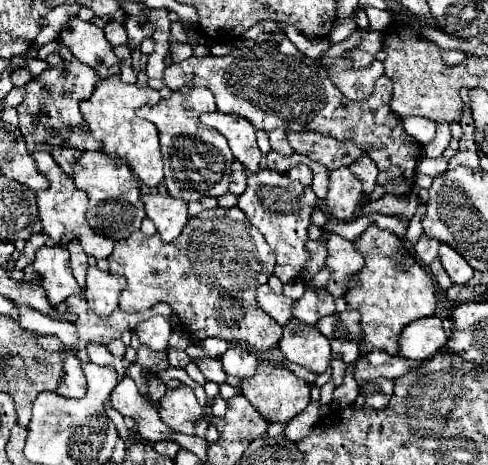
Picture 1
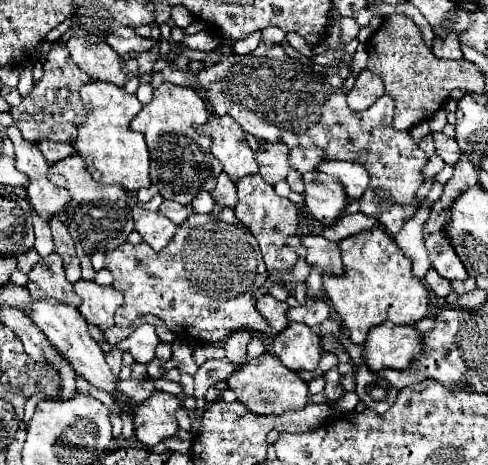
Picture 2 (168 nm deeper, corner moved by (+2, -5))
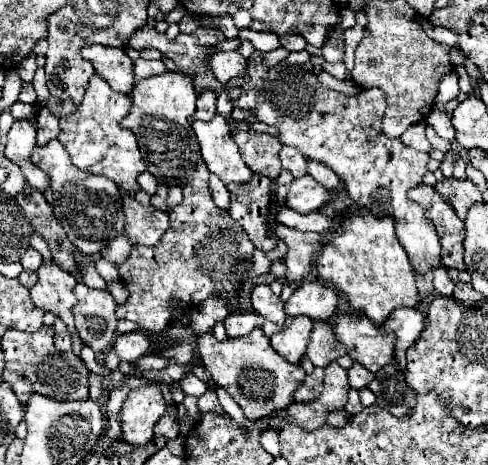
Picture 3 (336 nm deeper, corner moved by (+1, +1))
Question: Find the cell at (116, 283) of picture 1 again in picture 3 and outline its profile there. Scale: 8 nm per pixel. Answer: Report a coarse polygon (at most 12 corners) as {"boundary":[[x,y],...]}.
{"boundary":[[78,282],[80,340],[96,354],[116,338],[116,300]]}

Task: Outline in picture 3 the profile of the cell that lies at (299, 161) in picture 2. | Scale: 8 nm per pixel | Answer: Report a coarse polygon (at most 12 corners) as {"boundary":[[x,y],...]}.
{"boundary":[[294,148],[280,150],[282,168],[294,178],[306,174],[306,158]]}

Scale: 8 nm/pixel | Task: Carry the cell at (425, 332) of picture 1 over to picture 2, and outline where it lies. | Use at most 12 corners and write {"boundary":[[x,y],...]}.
{"boundary":[[413,326],[369,330],[363,362],[373,372],[403,370],[423,350]]}

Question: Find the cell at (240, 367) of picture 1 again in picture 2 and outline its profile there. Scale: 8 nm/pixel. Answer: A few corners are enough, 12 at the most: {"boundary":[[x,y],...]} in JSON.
{"boundary":[[237,330],[225,340],[227,358],[241,366],[251,340],[249,330]]}

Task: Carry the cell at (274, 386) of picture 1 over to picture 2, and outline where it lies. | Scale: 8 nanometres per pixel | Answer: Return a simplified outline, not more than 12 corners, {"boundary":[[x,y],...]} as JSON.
{"boundary":[[269,352],[227,386],[253,414],[301,410],[307,382]]}

